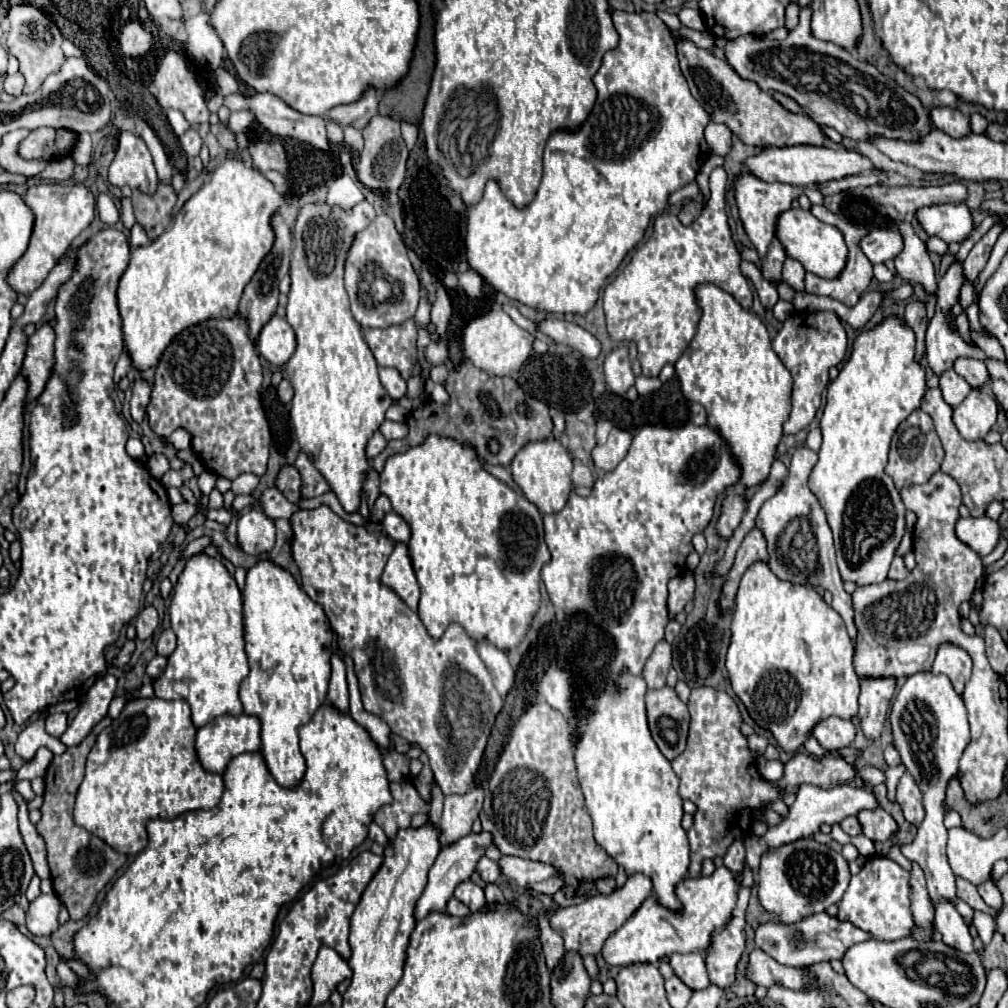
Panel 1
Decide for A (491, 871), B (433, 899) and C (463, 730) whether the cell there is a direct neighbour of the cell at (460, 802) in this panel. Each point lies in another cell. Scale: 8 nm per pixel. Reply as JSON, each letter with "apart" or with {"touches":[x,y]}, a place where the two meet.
{"A":"apart","B":{"touches":[457,839]},"C":{"touches":[460,793]}}

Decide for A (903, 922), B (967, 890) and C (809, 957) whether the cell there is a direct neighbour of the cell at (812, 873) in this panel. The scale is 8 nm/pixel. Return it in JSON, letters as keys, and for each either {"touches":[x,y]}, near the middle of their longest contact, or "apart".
{"A":{"touches":[846,889]},"B":"apart","C":{"touches":[801,919]}}

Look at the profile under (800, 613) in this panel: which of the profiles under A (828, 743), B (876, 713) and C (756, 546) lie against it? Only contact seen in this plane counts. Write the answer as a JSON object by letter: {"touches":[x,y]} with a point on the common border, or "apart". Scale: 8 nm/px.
{"A":{"touches":[827,718]},"B":{"touches":[858,696]},"C":{"touches":[743,575]}}

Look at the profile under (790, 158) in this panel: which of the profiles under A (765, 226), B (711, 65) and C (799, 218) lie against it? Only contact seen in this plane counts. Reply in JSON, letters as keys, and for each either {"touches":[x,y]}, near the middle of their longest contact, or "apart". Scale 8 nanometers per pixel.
{"A":{"touches":[776,181]},"B":{"touches":[795,144]},"C":"apart"}

